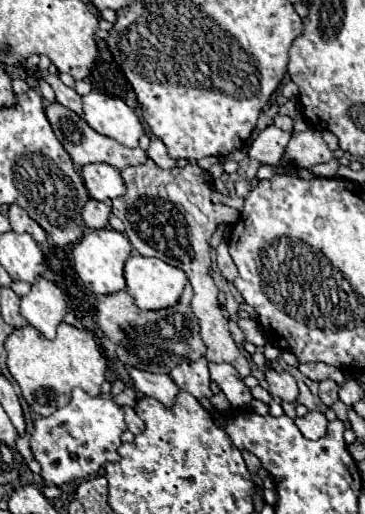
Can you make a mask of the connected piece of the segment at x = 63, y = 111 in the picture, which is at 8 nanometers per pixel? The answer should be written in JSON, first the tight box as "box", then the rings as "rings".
{"box":[46,103,148,171],"rings":[[[50,103],[46,107],[46,117],[56,133],[56,137],[60,139],[60,143],[64,145],[64,149],[68,151],[68,155],[72,157],[72,161],[78,165],[78,167],[84,167],[88,163],[108,163],[112,167],[116,167],[118,171],[122,171],[124,167],[130,167],[130,165],[140,165],[148,159],[146,151],[136,147],[136,149],[130,149],[130,147],[124,147],[120,143],[116,143],[114,139],[106,137],[106,135],[100,135],[96,133],[82,117],[78,117],[74,111],[70,111],[68,107],[60,105],[60,103]]]}

